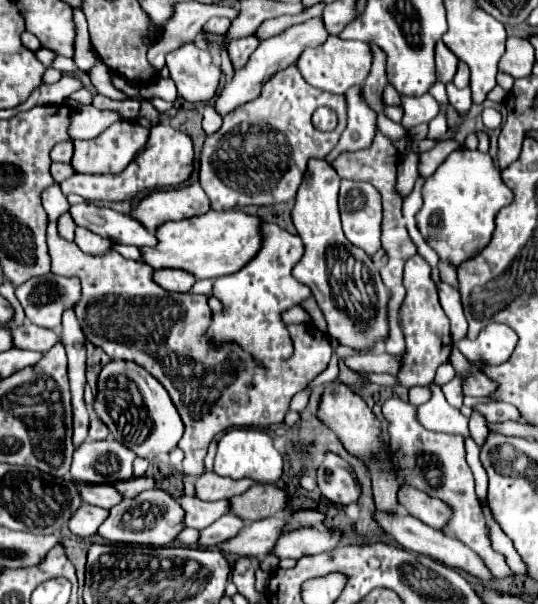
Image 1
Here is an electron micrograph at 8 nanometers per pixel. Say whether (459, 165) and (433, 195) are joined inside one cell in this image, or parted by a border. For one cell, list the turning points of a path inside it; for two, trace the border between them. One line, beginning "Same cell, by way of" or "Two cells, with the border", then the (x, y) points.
Same cell, by way of (449, 181)

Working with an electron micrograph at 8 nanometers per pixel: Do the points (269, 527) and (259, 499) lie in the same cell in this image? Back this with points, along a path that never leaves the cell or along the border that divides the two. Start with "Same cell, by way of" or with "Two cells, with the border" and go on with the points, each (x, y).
Two cells, with the border (245, 523), (255, 522), (256, 520), (261, 520), (264, 518), (275, 516), (277, 514), (284, 513)

